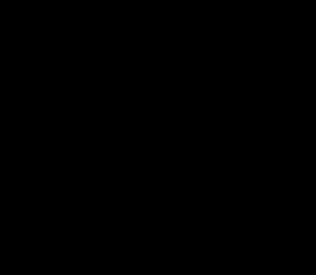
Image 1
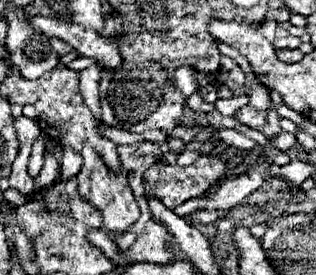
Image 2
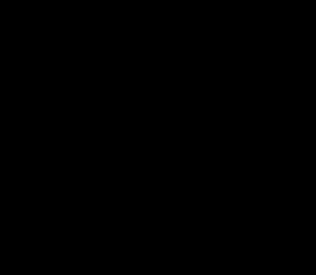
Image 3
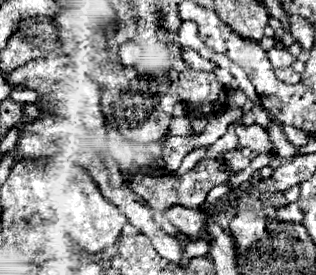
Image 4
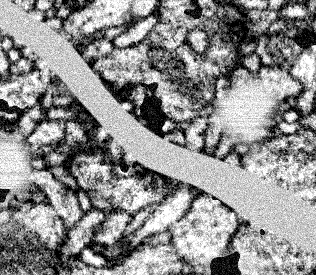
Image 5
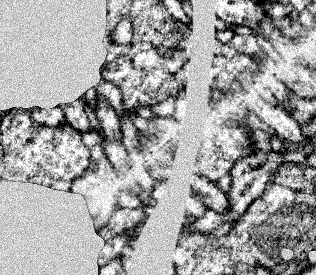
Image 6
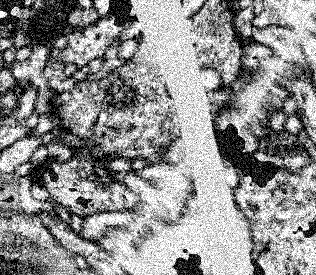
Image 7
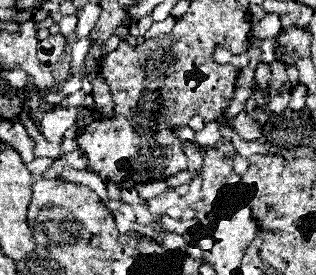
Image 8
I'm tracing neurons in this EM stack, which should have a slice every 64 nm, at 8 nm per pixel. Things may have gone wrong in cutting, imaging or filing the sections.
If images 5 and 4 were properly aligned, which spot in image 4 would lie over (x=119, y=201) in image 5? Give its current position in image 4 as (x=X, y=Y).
(x=174, y=195)

